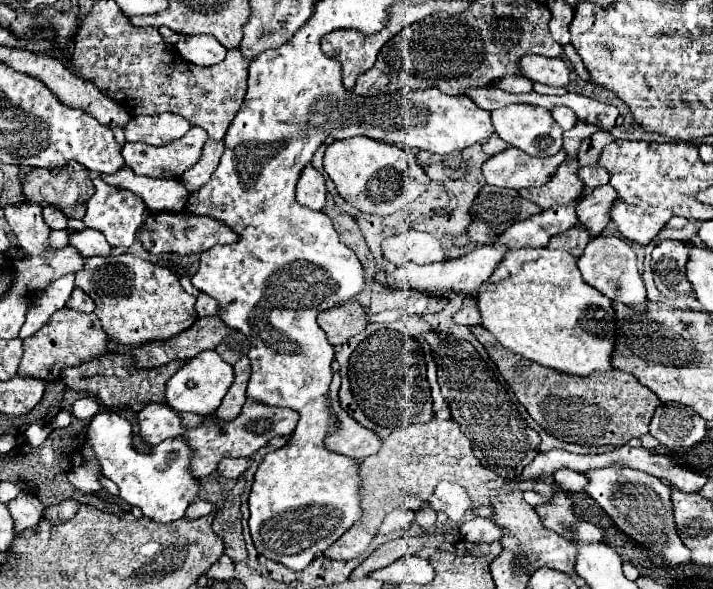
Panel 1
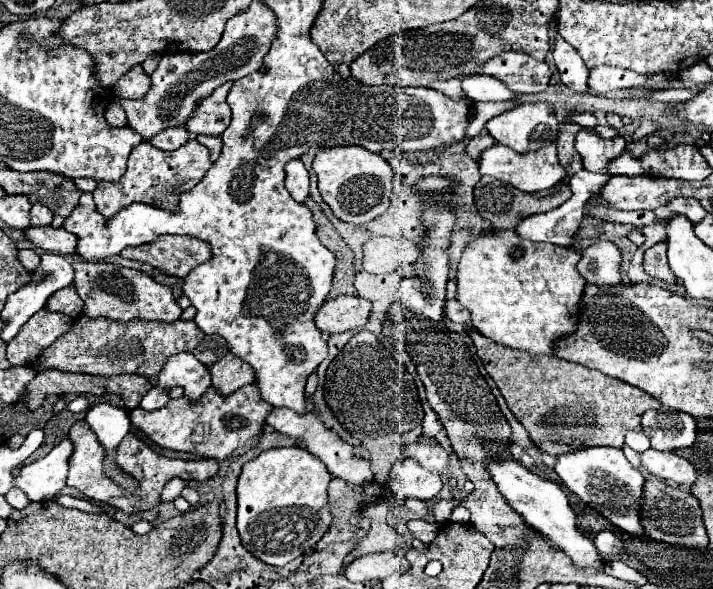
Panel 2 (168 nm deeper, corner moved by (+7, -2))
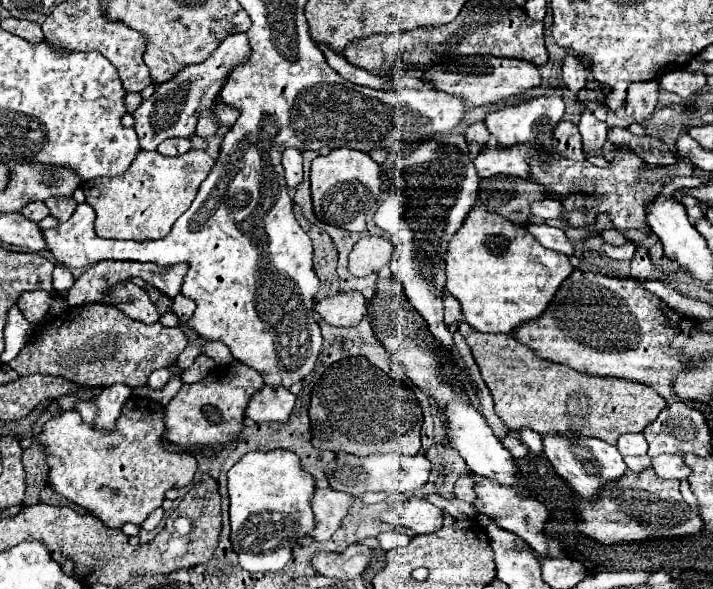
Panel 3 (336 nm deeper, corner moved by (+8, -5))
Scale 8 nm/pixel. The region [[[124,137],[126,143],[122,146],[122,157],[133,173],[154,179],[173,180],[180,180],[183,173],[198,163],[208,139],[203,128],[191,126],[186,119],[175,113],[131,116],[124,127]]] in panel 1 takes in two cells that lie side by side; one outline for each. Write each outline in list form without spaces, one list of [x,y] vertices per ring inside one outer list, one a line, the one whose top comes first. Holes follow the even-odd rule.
[[[175,113],[131,116],[124,127],[126,142],[148,143],[163,146],[181,139],[191,129],[191,124]]]
[[[192,126],[185,136],[168,145],[156,146],[148,145],[148,143],[126,142],[122,146],[122,157],[125,159],[126,166],[129,166],[138,176],[180,180],[181,175],[201,159],[203,146],[207,139],[207,133],[203,128]]]

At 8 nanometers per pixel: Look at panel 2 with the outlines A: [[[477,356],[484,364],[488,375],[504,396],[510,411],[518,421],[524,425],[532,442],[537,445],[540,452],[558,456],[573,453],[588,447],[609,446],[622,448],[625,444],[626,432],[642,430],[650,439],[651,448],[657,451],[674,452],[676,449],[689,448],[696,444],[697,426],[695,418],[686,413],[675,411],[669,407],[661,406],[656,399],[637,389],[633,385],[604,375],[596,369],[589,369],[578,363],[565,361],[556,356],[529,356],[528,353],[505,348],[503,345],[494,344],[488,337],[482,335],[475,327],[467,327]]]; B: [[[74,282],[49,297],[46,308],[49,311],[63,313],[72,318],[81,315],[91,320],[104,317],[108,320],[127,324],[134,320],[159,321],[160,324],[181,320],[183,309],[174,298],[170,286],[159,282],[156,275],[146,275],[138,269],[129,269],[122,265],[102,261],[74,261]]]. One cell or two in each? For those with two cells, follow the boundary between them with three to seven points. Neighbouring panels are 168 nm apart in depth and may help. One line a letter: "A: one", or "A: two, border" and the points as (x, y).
A: two, border (661, 406), (655, 409), (647, 409), (641, 415), (641, 429)
B: two, border (73, 285), (82, 301), (82, 314)

